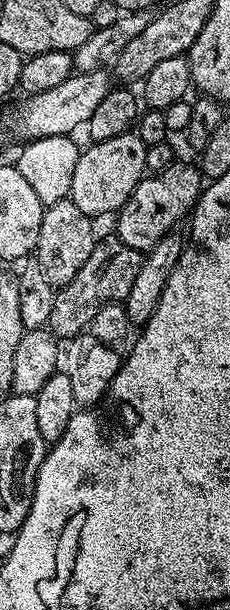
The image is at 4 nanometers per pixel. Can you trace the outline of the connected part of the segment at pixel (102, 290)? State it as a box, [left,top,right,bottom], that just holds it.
[47,238,142,338]

